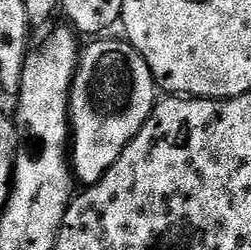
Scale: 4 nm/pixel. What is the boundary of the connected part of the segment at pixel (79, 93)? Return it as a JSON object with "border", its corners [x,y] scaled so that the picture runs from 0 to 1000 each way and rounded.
{"border":[[[426,156],[335,188],[279,344],[283,680],[339,744],[402,724],[625,412],[622,316],[550,200],[510,164]]]}

